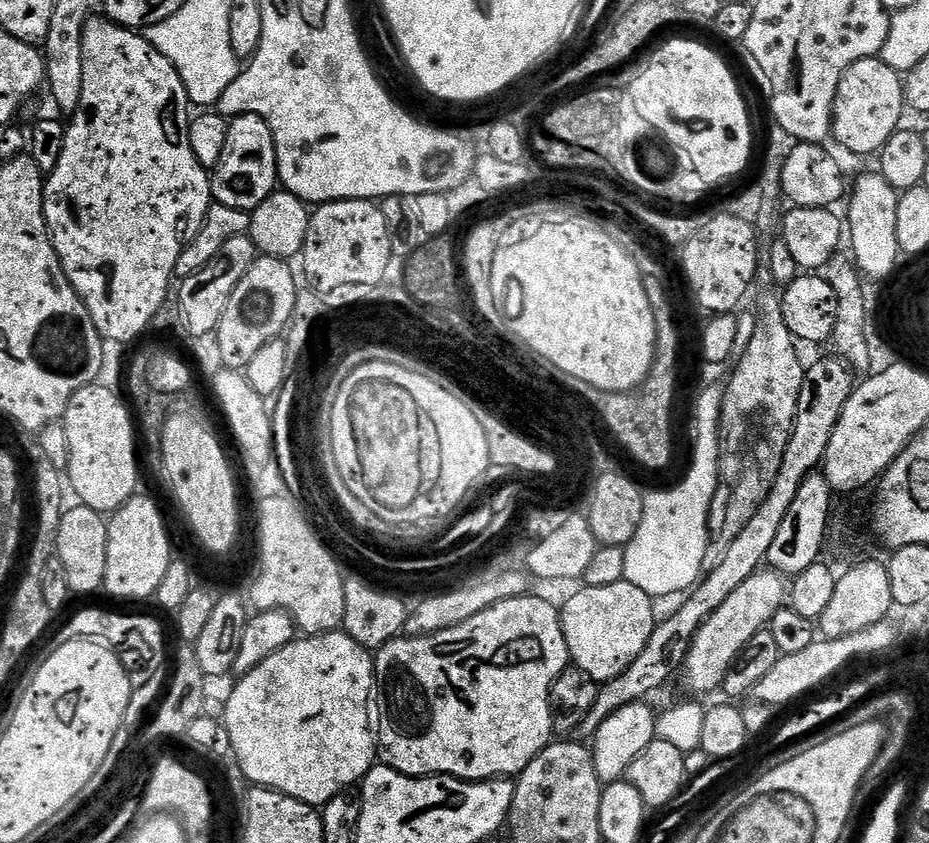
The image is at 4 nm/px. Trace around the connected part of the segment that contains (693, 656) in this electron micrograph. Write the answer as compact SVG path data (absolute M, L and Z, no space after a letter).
M761 570L750 578L746 578L746 582L742 582L742 586L738 586L738 590L734 590L734 594L730 594L730 598L726 598L726 602L722 602L722 606L718 606L718 610L714 610L705 624L697 630L696 637L692 639L688 652L682 657L685 686L692 692L712 692L715 688L717 691L723 685L726 674L738 658L742 646L746 646L746 642L750 642L750 638L754 638L754 634L765 631L776 611L785 607L785 604L786 580L779 572Z

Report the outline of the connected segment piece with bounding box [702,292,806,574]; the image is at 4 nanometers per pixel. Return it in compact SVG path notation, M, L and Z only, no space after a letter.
M764 292L757 298L752 321L754 334L750 334L750 342L739 353L735 361L736 369L732 372L732 381L723 391L724 401L720 407L720 480L723 487L724 484L728 487L728 505L724 508L720 529L711 533L706 546L706 558L702 558L704 574L714 570L714 566L718 566L722 558L726 558L726 550L730 550L734 538L738 538L738 534L746 530L746 522L750 522L750 518L758 514L758 506L766 502L766 494L770 494L770 486L774 486L774 478L778 478L782 454L786 454L786 446L794 430L794 418L798 414L798 394L802 394L806 364L805 361L800 361L800 356L796 353L798 341L790 326L786 326L780 301L781 297L772 292Z

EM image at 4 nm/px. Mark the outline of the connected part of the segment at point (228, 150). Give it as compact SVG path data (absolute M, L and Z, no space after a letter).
M241 112L229 123L226 147L222 150L222 158L218 158L218 166L211 169L210 179L213 201L222 206L234 206L234 210L243 212L254 211L266 202L266 198L270 198L272 192L277 191L274 134L258 114Z

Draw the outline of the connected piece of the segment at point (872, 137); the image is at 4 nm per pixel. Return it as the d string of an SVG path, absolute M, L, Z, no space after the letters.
M879 58L859 60L842 74L832 107L831 139L837 140L856 156L875 157L886 146L888 139L901 127L900 119L906 113L904 81Z

